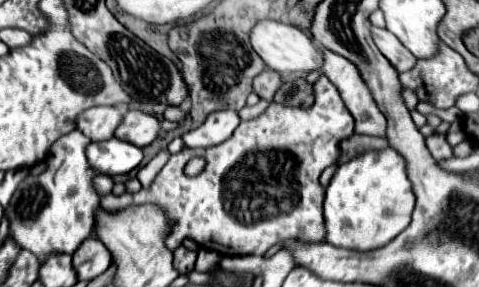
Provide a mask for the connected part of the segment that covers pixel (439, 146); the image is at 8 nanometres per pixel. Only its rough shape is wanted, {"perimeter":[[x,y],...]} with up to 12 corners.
{"perimeter":[[429,136],[427,148],[435,160],[453,156],[445,136]]}

